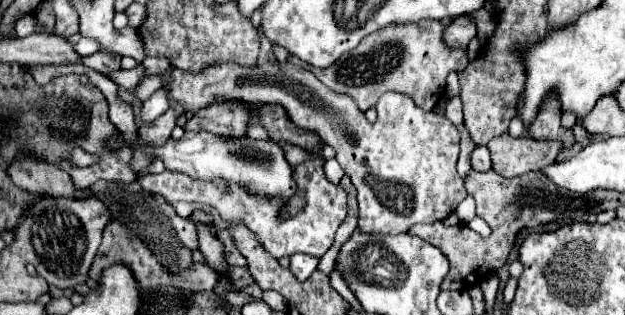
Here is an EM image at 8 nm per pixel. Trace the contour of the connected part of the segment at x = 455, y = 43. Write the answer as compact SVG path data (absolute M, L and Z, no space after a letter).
M458 17L454 19L446 29L444 29L444 43L450 47L450 49L466 49L470 39L476 37L476 25L470 17Z

